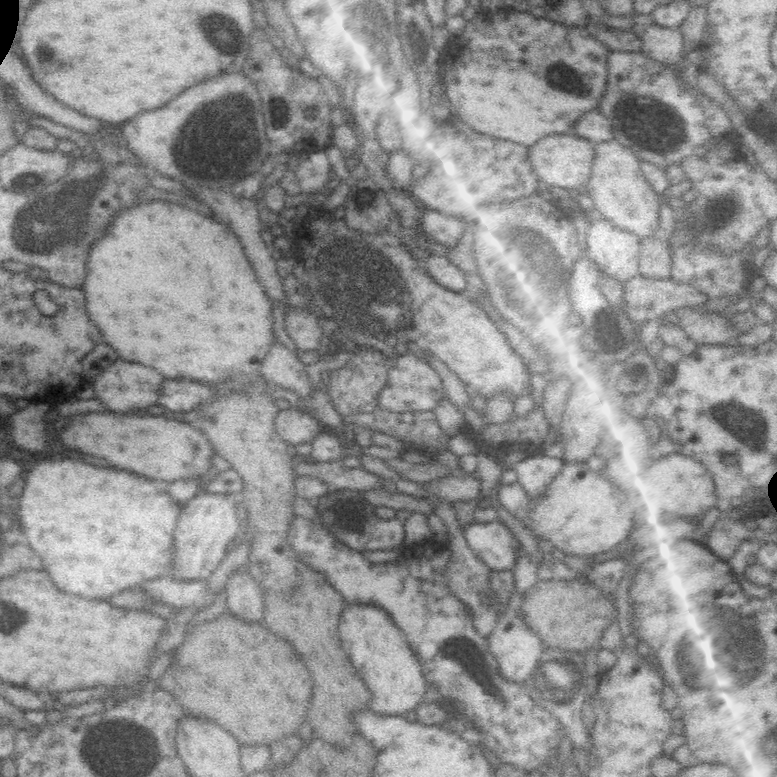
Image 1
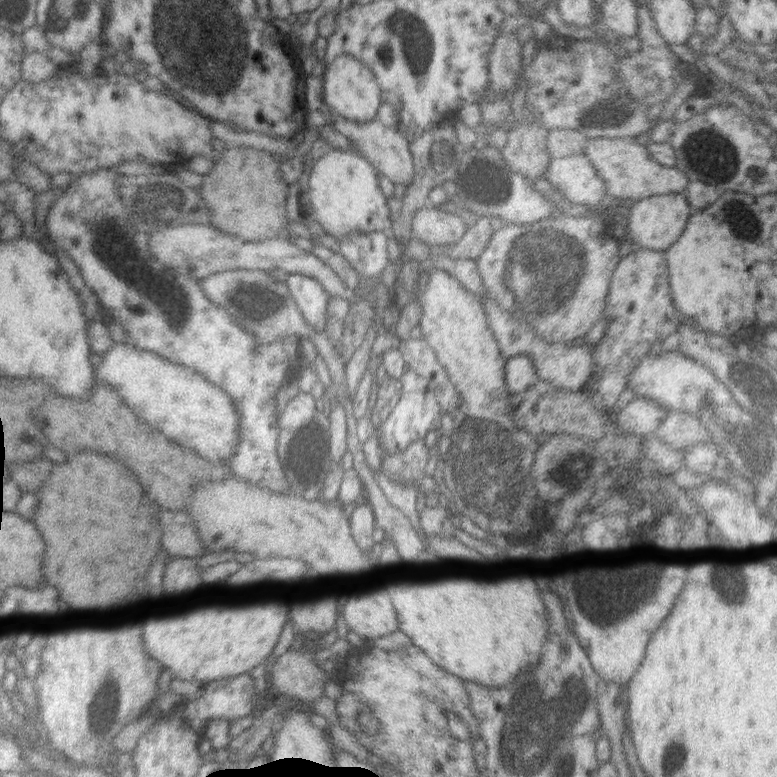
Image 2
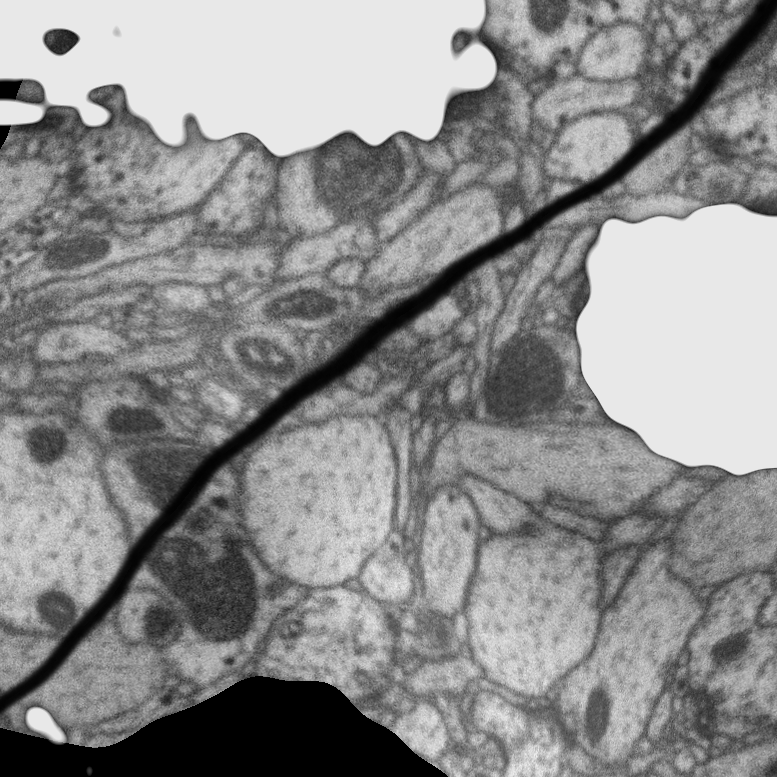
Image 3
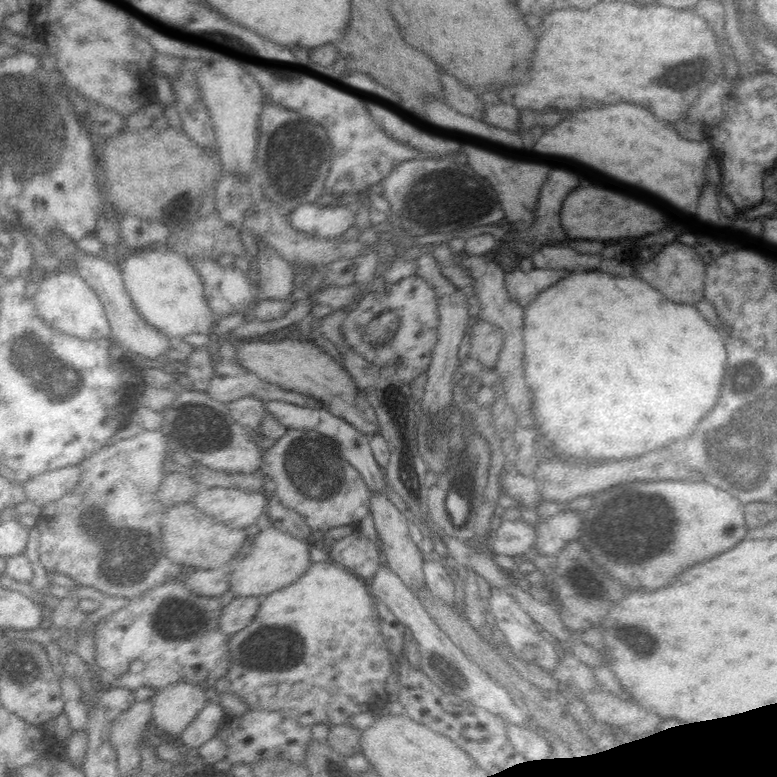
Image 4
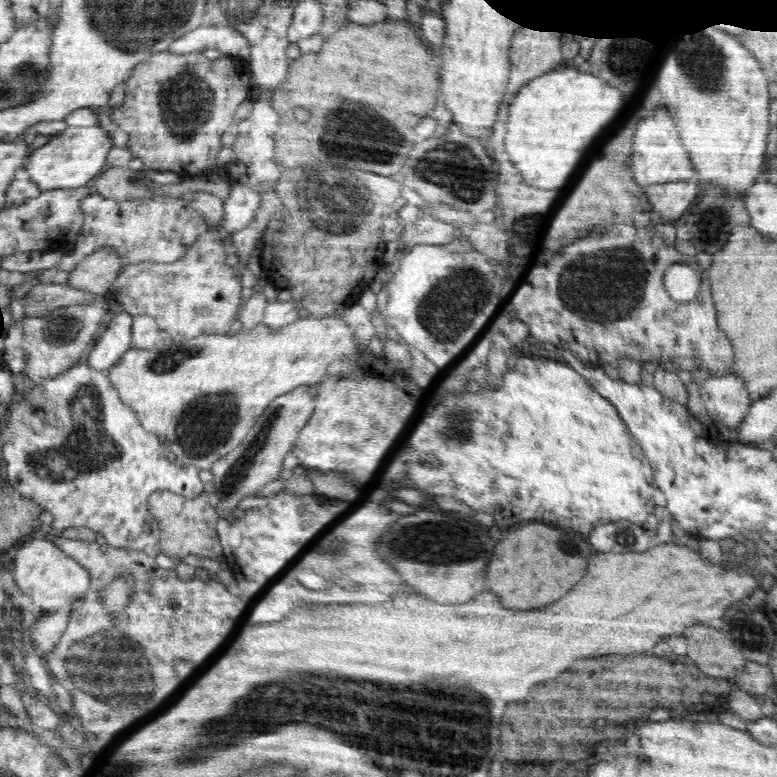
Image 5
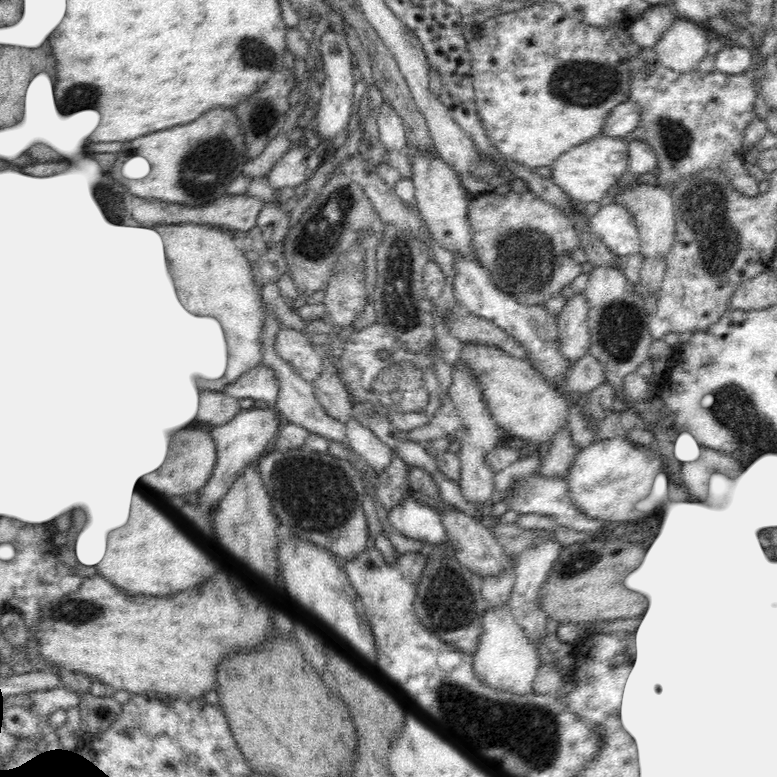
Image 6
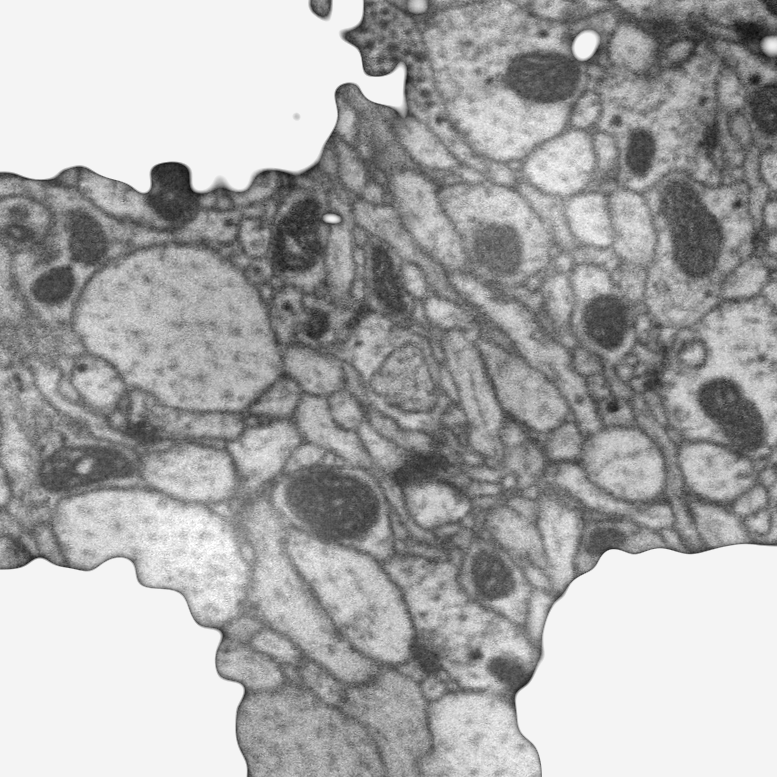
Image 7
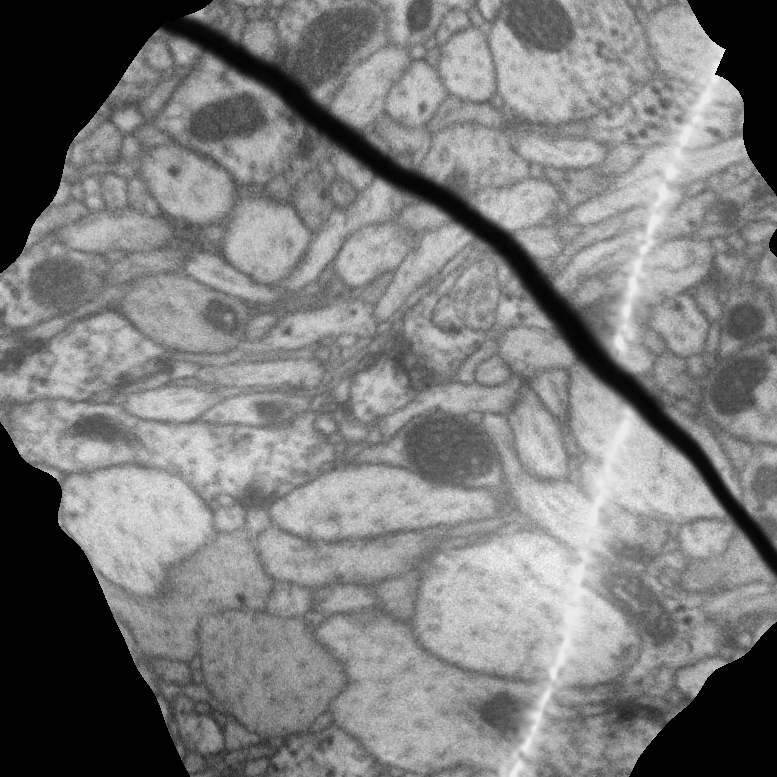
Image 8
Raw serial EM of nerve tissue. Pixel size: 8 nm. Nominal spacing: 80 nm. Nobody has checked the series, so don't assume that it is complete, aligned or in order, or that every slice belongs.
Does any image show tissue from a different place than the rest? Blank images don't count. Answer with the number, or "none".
5

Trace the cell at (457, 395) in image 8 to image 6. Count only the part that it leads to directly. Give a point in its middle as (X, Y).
(296, 405)

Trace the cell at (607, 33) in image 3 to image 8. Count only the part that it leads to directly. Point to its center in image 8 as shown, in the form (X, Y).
(189, 188)

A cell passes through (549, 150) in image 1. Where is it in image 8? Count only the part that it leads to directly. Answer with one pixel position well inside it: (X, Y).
(465, 66)

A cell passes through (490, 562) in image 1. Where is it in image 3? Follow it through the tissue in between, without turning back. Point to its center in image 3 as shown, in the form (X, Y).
(574, 259)

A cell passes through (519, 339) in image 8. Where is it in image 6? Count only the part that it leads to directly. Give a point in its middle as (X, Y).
(292, 347)

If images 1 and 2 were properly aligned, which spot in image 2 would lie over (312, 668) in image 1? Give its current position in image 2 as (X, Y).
(140, 464)

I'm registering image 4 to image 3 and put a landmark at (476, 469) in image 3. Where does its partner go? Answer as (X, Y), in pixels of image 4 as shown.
(537, 201)

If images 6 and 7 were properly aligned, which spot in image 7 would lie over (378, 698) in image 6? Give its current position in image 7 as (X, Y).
(391, 705)

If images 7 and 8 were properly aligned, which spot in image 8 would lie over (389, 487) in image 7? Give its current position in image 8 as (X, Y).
(415, 401)

